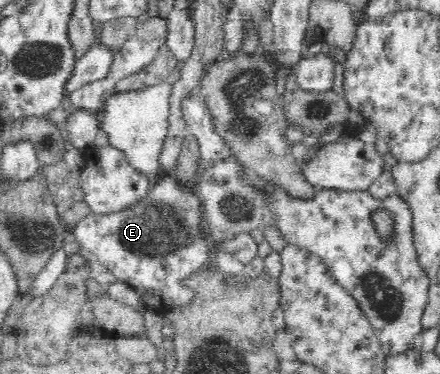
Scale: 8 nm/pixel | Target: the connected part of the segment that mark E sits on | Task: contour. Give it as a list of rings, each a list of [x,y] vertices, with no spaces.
[[[165,174],[153,182],[147,195],[133,207],[124,209],[122,212],[103,215],[92,211],[84,219],[77,222],[71,233],[77,240],[76,244],[95,255],[119,282],[124,282],[137,292],[145,291],[145,293],[138,294],[148,309],[165,310],[163,287],[167,285],[169,273],[179,273],[183,269],[197,271],[201,267],[201,263],[205,263],[205,259],[209,259],[209,251],[183,251],[183,245],[193,245],[193,241],[205,243],[208,240],[206,233],[211,233],[211,230],[205,224],[205,219],[201,214],[200,199],[194,190],[187,190],[181,184],[177,184],[171,174]]]

